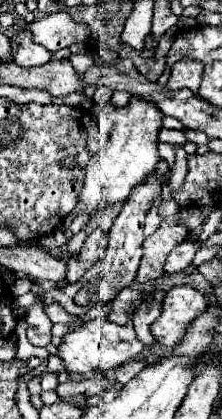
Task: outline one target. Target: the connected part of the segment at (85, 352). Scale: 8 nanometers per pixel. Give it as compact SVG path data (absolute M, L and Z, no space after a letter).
M89 320L83 322L77 330L69 330L63 336L61 346L57 348L57 356L65 362L65 370L71 374L87 374L93 370L111 370L117 368L121 364L125 364L125 360L129 358L137 358L143 352L145 344L141 344L141 340L137 340L135 330L133 330L133 322L129 320L129 324L119 326L113 324L109 320Z

